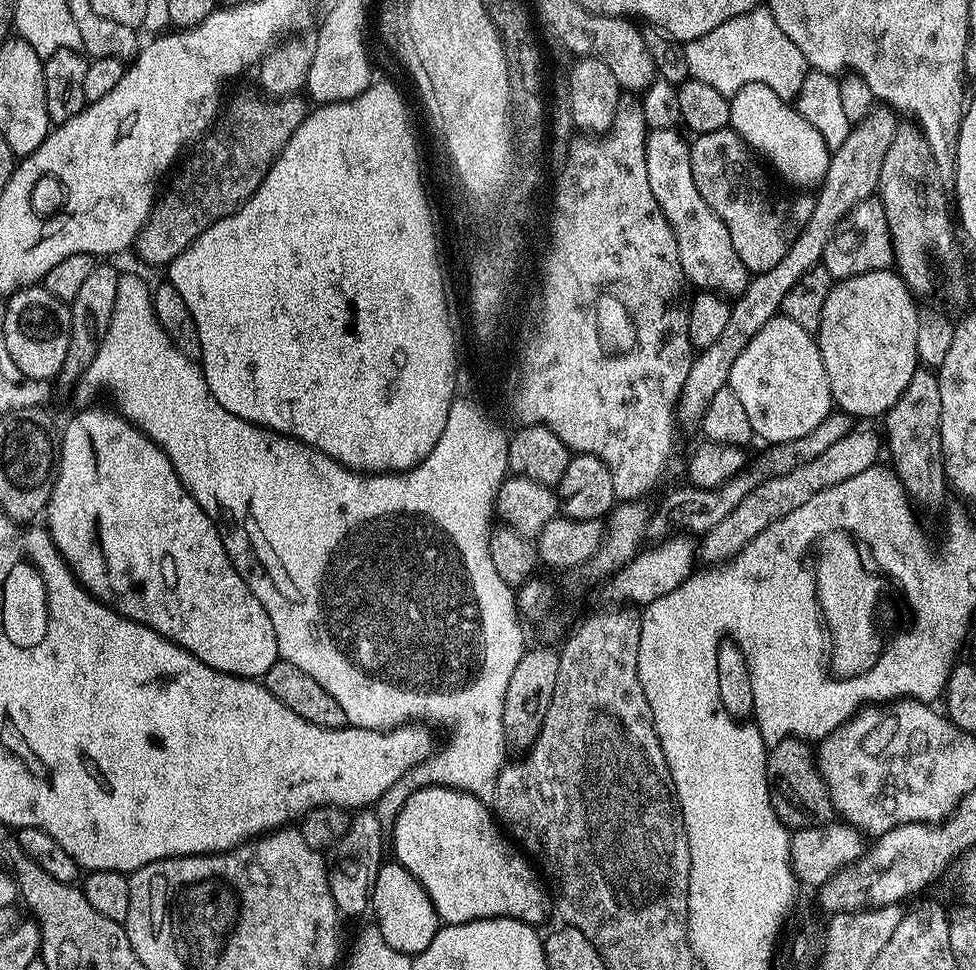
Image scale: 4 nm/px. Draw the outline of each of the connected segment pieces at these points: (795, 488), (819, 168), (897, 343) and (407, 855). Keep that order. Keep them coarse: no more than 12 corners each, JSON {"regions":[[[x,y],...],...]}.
{"regions":[[[853,430],[765,479],[703,537],[708,566],[819,492],[877,467],[879,440]],[[764,84],[731,97],[731,131],[786,183],[823,184],[830,149]],[[895,270],[833,283],[814,339],[833,405],[883,417],[916,373]],[[420,786],[394,860],[444,924],[535,925],[545,900],[485,801]]]}

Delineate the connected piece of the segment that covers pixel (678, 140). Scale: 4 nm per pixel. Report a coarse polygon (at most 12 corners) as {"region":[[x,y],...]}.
{"region":[[652,132],[650,194],[689,285],[741,296],[750,273],[694,186],[690,144]]}

